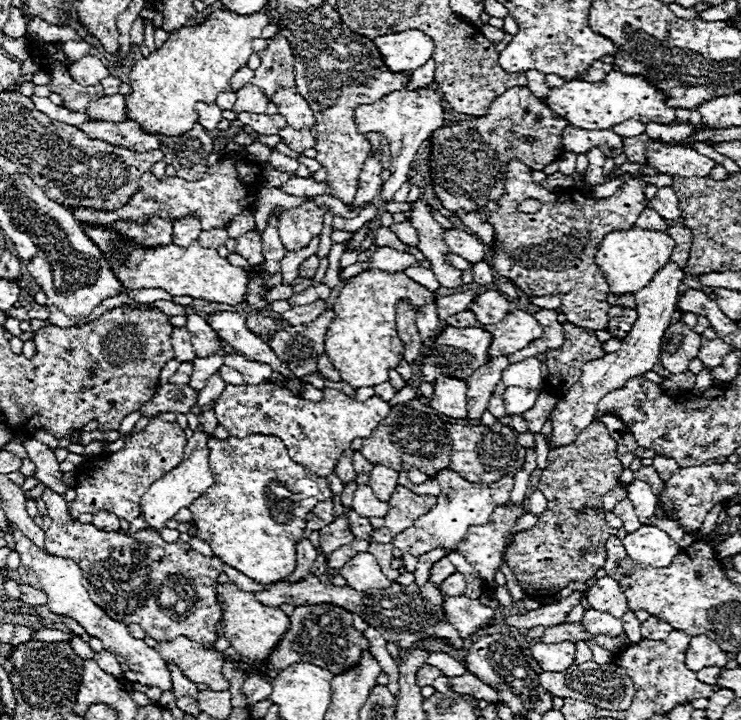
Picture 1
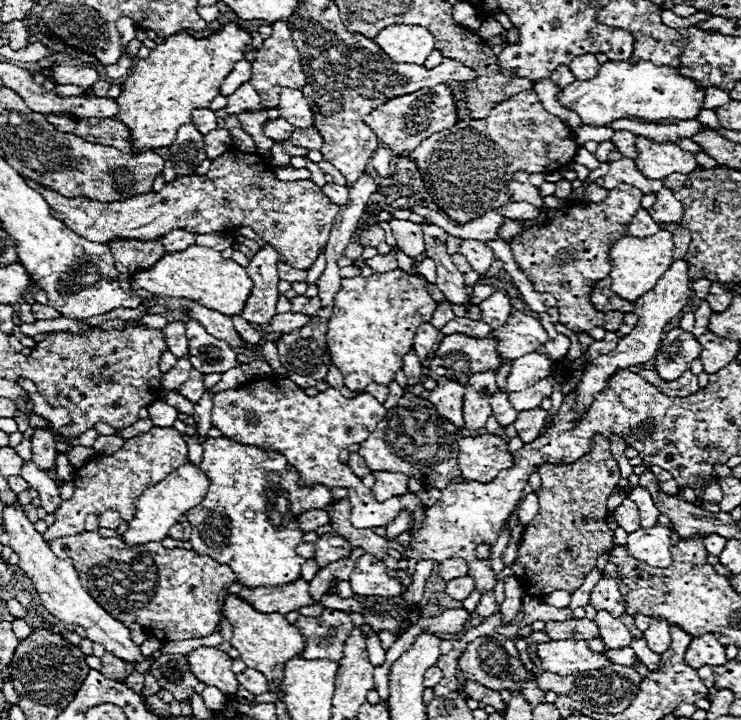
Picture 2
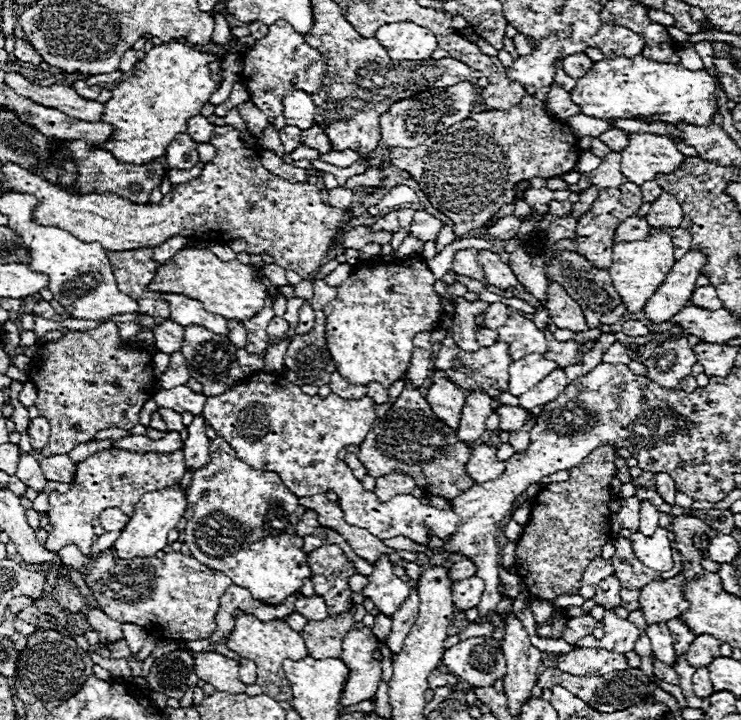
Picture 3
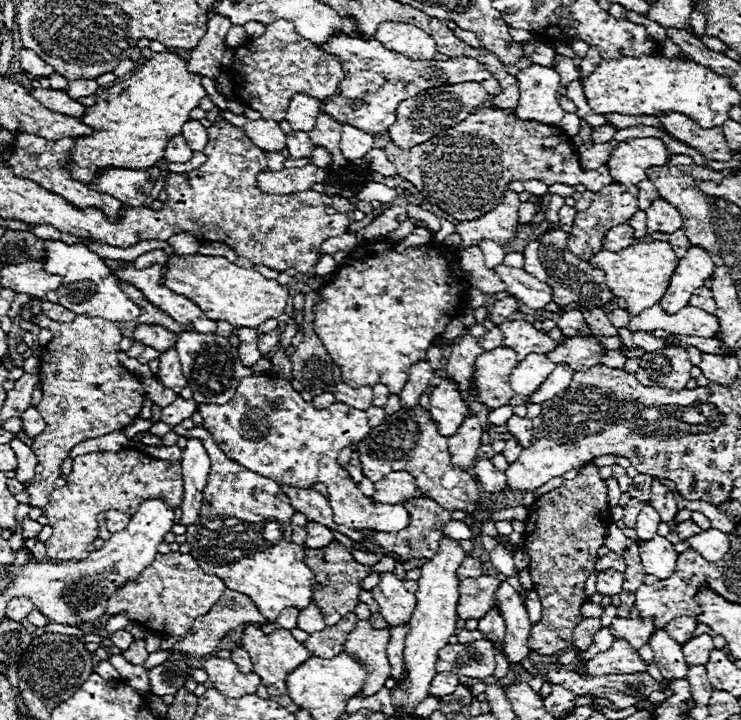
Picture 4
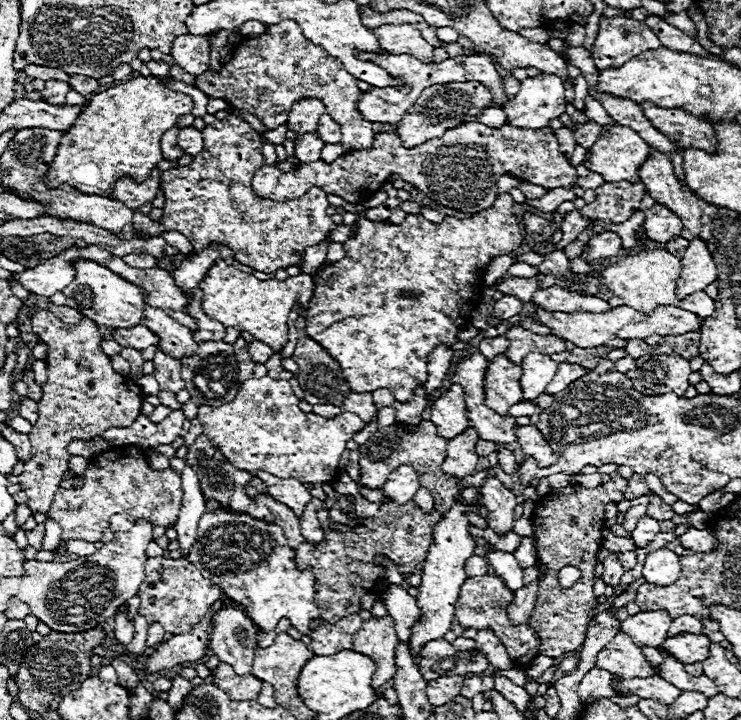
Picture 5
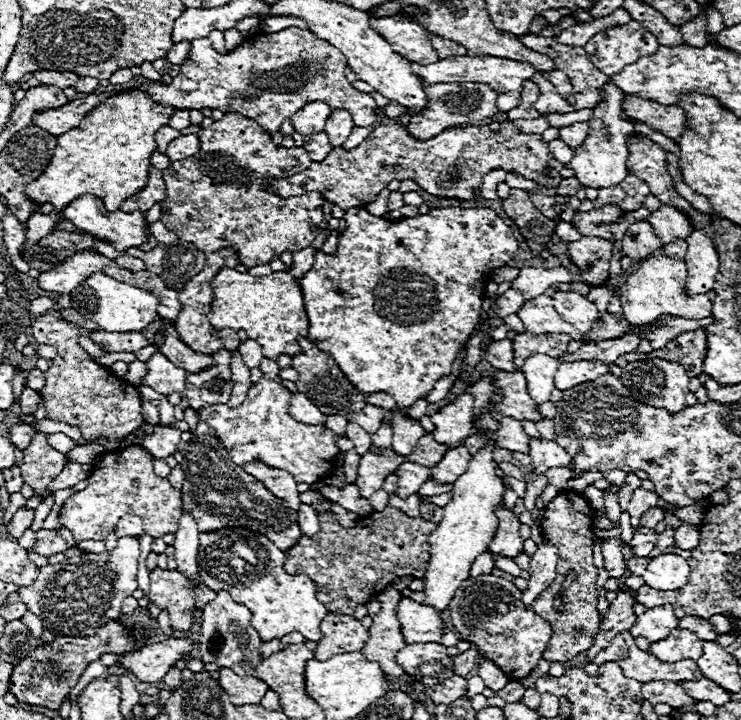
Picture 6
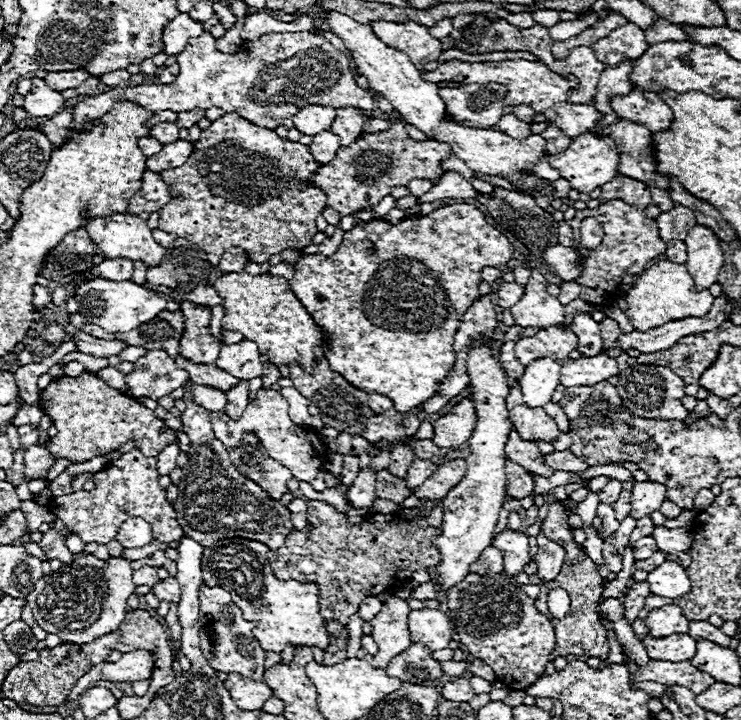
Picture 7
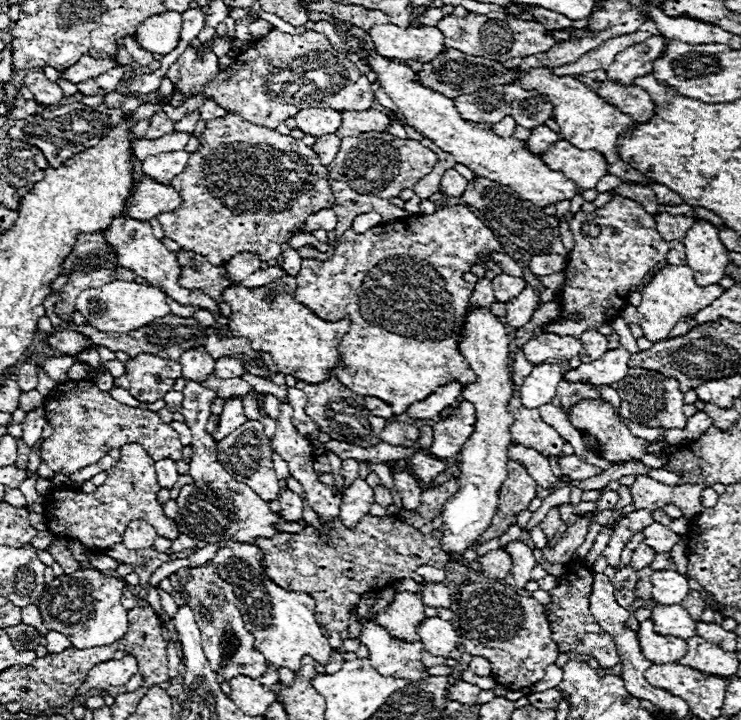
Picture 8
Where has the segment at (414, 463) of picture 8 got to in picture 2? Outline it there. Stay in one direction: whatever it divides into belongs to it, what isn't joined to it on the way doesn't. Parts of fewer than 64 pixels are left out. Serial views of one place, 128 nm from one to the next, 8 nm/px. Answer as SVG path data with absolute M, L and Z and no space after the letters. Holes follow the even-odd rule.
M374 472L376 484L372 486L378 502L384 502L392 496L400 496L408 492L408 476L400 472Z

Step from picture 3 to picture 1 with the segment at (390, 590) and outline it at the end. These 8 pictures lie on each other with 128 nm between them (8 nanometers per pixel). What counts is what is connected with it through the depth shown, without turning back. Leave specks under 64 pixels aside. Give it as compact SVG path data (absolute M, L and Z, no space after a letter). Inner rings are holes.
M368 552L364 554L356 554L344 568L342 568L342 576L346 578L346 582L350 584L350 588L358 590L358 592L366 592L366 590L384 590L388 588L392 582L380 572L380 566L376 562L376 558Z

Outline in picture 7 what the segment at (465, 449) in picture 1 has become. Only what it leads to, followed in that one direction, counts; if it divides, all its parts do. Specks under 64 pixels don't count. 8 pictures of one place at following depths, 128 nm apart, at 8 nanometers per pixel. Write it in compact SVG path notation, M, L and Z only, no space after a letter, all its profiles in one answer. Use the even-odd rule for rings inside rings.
M504 530L502 534L498 534L494 538L492 546L498 548L498 550L502 550L502 556L504 556L504 572L510 578L518 576L524 570L524 566L530 562L528 536L524 536L522 532Z

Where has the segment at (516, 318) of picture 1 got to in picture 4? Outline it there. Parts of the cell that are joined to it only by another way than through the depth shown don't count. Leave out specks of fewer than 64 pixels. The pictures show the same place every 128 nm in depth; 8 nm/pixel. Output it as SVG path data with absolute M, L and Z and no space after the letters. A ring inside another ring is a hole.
M524 320L504 322L498 328L504 334L504 346L506 348L512 348L516 352L518 360L526 358L532 352L548 354L550 350L554 350L558 346L550 336L538 332L532 324L524 322Z

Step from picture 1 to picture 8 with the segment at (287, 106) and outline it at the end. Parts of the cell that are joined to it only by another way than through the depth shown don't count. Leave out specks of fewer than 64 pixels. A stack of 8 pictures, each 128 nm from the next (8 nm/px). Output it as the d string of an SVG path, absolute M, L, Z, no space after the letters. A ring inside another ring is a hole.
M304 108L294 118L304 134L320 138L322 134L334 134L338 130L342 112L332 108Z

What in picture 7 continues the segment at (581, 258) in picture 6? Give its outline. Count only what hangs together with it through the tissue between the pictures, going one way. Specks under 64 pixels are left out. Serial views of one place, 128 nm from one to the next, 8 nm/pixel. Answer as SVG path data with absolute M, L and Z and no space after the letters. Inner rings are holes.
M584 218L582 220L582 238L580 244L582 248L596 248L604 238L604 230L602 224L596 218ZM552 246L548 250L544 250L542 254L546 270L560 276L564 282L576 280L580 274L580 268L576 264L578 254L574 252L574 248L566 248L566 246Z

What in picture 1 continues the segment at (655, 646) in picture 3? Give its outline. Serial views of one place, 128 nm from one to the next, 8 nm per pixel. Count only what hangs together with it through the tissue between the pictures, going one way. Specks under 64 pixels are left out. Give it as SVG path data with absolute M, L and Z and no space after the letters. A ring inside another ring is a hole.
M650 616L646 622L642 622L642 638L646 640L666 640L672 630L674 628L668 622L656 616Z

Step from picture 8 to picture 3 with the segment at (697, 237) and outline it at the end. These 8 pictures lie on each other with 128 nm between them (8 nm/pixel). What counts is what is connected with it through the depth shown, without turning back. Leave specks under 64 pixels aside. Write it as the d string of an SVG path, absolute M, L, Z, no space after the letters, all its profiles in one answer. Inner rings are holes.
M690 250L690 254L684 254L680 260L676 260L670 274L666 276L666 282L658 288L658 294L654 294L650 302L646 302L644 312L648 320L666 322L674 314L678 314L678 310L688 304L704 264L706 256L698 250Z

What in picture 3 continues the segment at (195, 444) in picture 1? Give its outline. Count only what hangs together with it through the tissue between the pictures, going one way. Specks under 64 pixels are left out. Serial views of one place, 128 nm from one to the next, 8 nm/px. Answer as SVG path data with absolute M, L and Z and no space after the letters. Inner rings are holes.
M180 486L166 488L166 490L156 490L150 494L144 494L140 502L136 504L134 514L128 520L128 526L120 532L116 542L112 544L116 556L120 560L132 560L132 558L148 558L154 556L158 550L162 550L168 544L168 532L176 528L178 520L184 516L186 510L186 496Z

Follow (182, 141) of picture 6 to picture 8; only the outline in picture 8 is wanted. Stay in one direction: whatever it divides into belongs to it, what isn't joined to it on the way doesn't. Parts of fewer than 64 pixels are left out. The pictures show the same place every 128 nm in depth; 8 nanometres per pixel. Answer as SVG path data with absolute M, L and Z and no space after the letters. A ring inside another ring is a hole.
M164 152L160 156L150 156L142 162L142 172L152 178L154 182L170 184L188 164L188 152Z

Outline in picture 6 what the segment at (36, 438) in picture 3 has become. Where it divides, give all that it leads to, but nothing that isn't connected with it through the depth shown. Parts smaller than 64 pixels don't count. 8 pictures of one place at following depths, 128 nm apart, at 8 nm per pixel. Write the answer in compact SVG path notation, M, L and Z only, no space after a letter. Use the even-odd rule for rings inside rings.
M24 386L24 392L20 396L20 408L24 414L32 414L38 408L38 392Z

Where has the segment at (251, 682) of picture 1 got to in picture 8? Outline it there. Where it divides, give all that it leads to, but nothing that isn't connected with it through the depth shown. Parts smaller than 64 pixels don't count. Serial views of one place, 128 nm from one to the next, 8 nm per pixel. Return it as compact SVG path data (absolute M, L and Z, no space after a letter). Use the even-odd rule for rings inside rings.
M196 566L190 570L190 576L192 580L180 584L180 590L190 596L188 606L194 610L196 624L202 630L202 648L210 668L224 680L236 676L260 678L266 672L266 660L252 648L254 638L252 634L248 634L242 622L242 614L236 608L236 596L232 586L218 576L216 566Z

